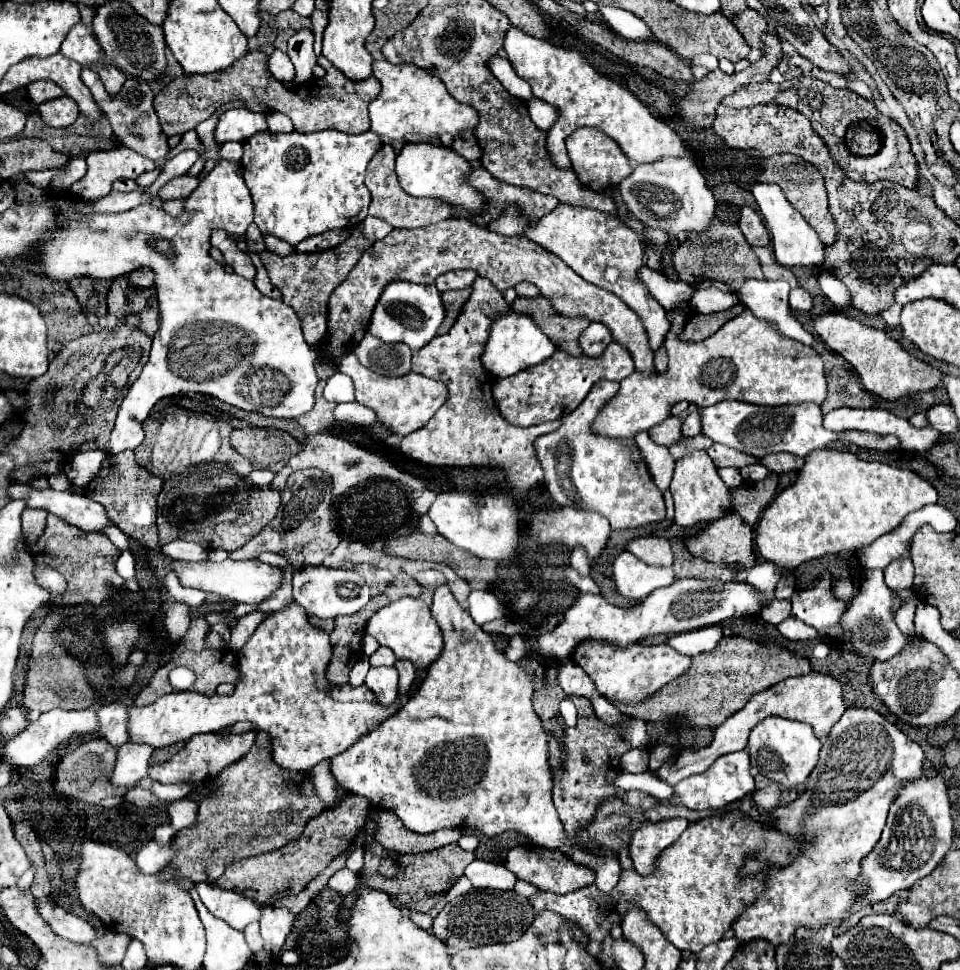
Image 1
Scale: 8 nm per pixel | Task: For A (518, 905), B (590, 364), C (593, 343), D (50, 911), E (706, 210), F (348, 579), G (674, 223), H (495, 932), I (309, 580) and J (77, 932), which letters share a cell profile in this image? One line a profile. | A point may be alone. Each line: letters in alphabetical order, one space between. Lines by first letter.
A H
B
C
D J
E G
F I

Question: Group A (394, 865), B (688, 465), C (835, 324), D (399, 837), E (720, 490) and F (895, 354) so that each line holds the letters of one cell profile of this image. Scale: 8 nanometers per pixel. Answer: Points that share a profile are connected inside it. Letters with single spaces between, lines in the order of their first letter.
A
B E
C F
D

